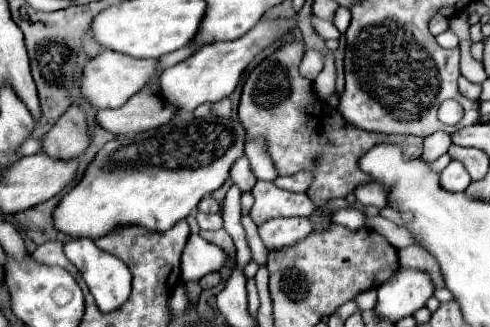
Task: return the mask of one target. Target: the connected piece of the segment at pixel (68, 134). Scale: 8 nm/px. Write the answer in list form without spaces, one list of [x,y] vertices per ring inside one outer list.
[[[71,105],[41,141],[43,151],[55,159],[79,157],[89,147],[85,109]]]

